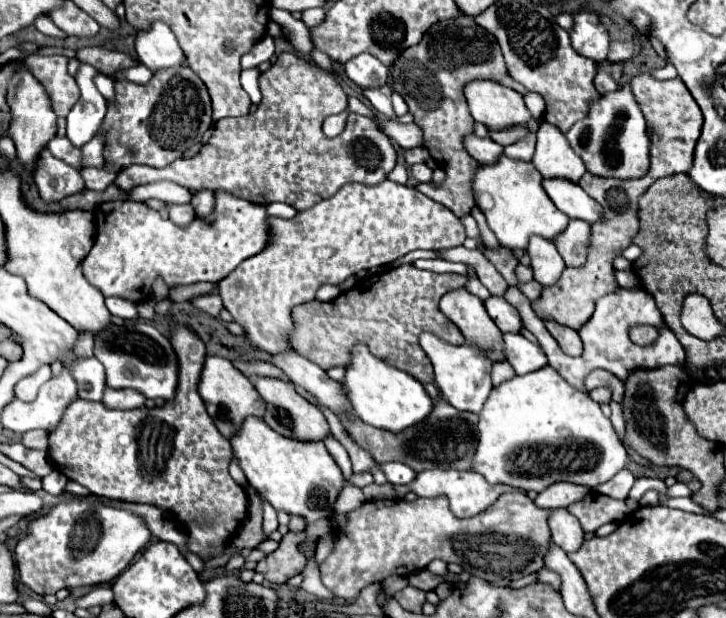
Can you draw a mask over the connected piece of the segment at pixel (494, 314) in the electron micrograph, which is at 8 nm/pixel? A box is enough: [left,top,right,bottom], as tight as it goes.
[484,296,522,334]

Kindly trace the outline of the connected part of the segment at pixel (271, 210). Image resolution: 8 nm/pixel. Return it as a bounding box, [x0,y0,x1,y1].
[266,202,298,218]

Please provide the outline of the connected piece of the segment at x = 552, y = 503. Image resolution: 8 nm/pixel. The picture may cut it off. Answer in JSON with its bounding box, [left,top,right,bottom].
[536,482,592,508]

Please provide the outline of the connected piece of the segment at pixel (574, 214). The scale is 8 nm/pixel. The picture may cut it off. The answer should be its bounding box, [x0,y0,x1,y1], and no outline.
[544,180,602,224]

